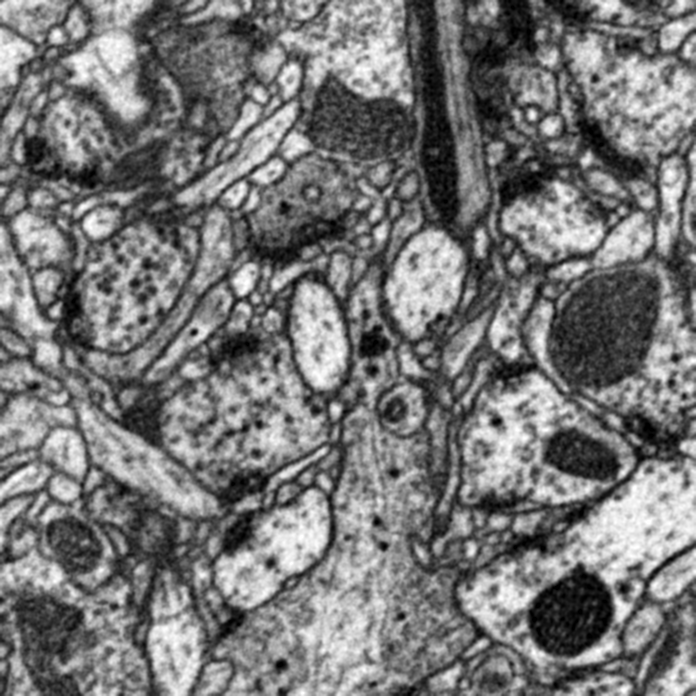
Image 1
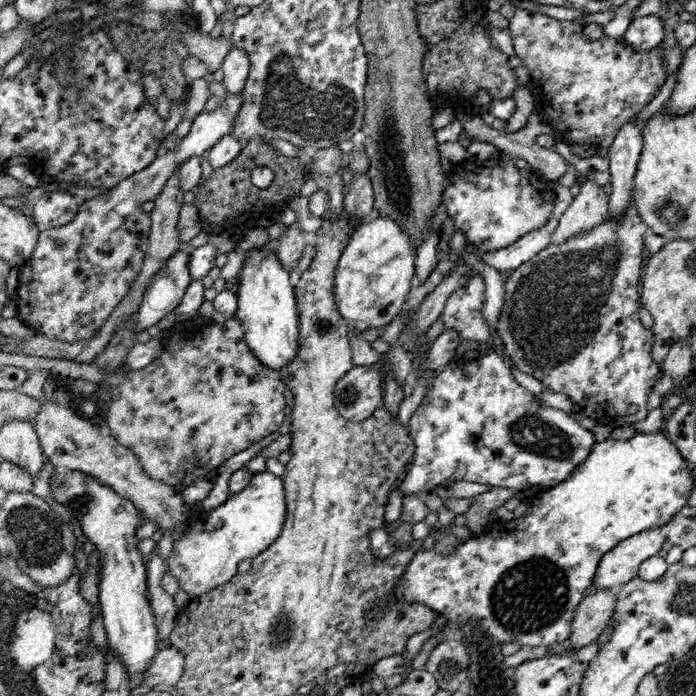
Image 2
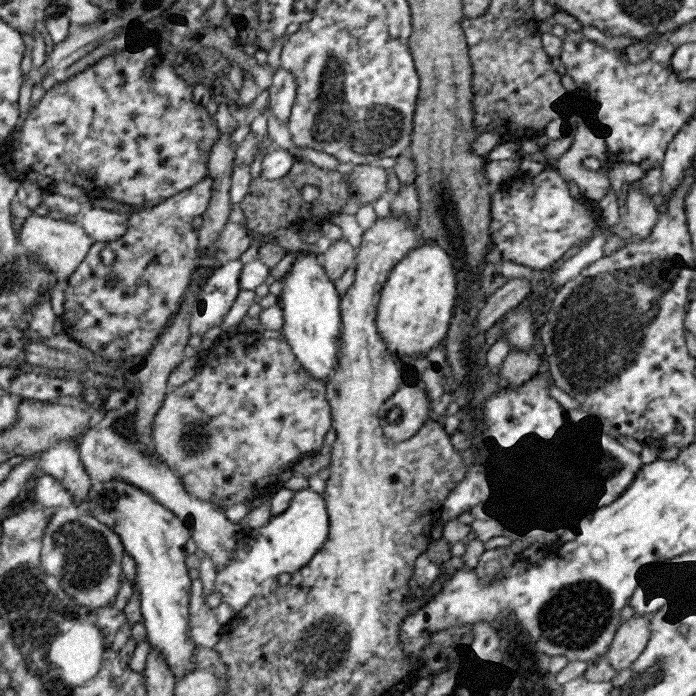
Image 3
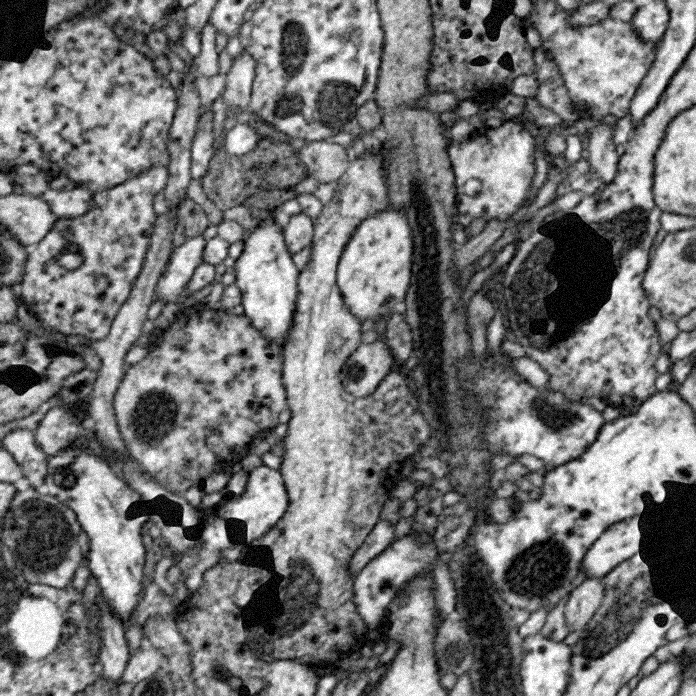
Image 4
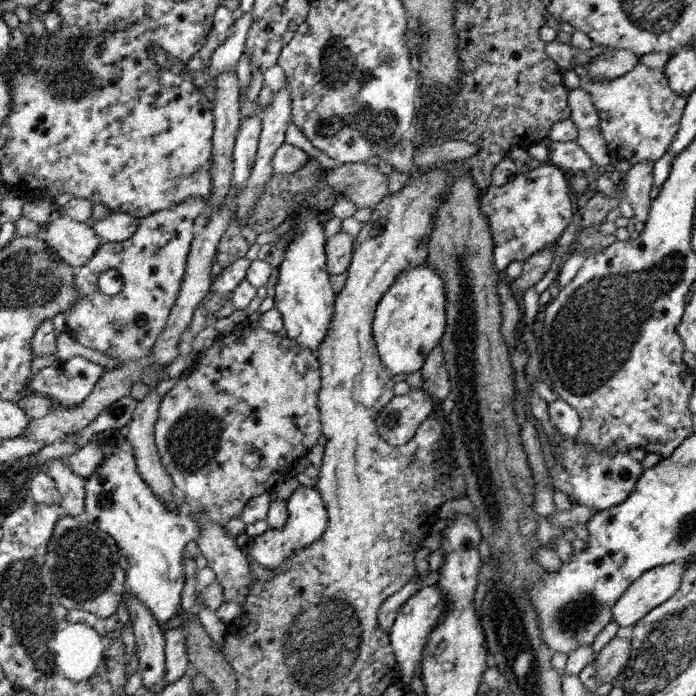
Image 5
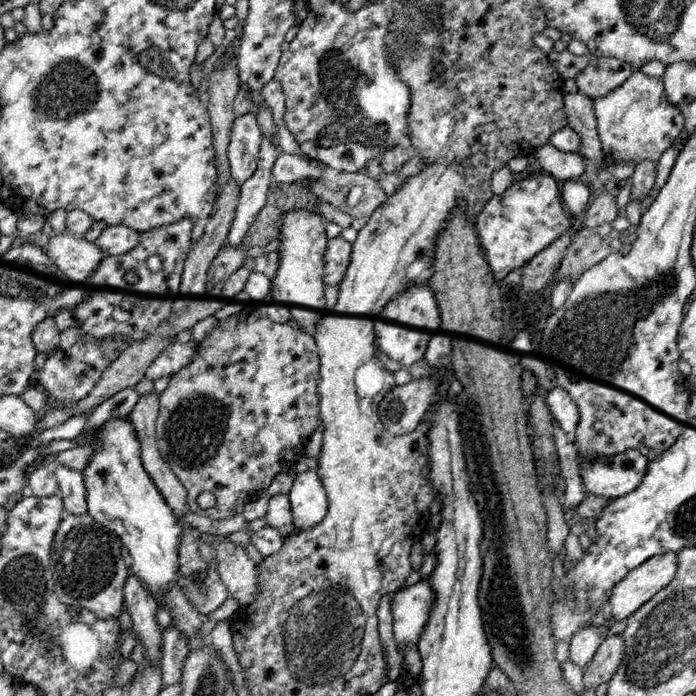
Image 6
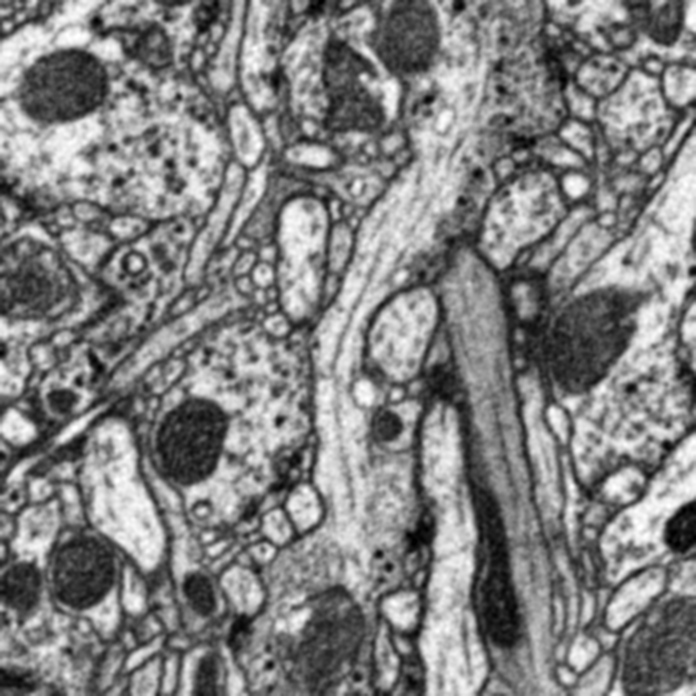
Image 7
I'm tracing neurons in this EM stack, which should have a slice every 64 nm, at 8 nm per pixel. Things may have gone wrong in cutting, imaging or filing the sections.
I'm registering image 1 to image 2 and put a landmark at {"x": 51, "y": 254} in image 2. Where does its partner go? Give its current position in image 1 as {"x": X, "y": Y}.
{"x": 99, "y": 268}

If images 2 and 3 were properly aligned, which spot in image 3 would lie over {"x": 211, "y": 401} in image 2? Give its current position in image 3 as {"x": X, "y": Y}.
{"x": 257, "y": 417}

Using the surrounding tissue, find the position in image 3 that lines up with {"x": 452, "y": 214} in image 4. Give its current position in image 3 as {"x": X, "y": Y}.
{"x": 489, "y": 259}

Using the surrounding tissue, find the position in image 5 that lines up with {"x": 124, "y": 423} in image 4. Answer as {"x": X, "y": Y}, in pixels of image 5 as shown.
{"x": 165, "y": 447}

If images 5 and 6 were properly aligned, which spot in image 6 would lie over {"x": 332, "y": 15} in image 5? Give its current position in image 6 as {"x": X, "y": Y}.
{"x": 330, "y": 24}

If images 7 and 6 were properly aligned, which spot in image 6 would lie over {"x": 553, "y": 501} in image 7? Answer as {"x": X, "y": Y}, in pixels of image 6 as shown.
{"x": 556, "y": 491}

